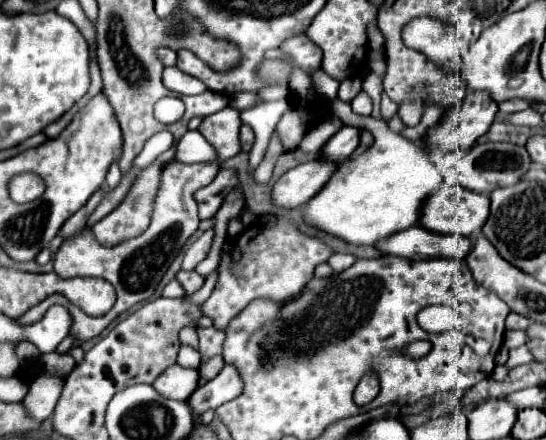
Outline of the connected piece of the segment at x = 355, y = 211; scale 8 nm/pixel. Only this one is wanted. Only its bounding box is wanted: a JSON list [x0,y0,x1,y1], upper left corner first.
[303,101,441,245]

